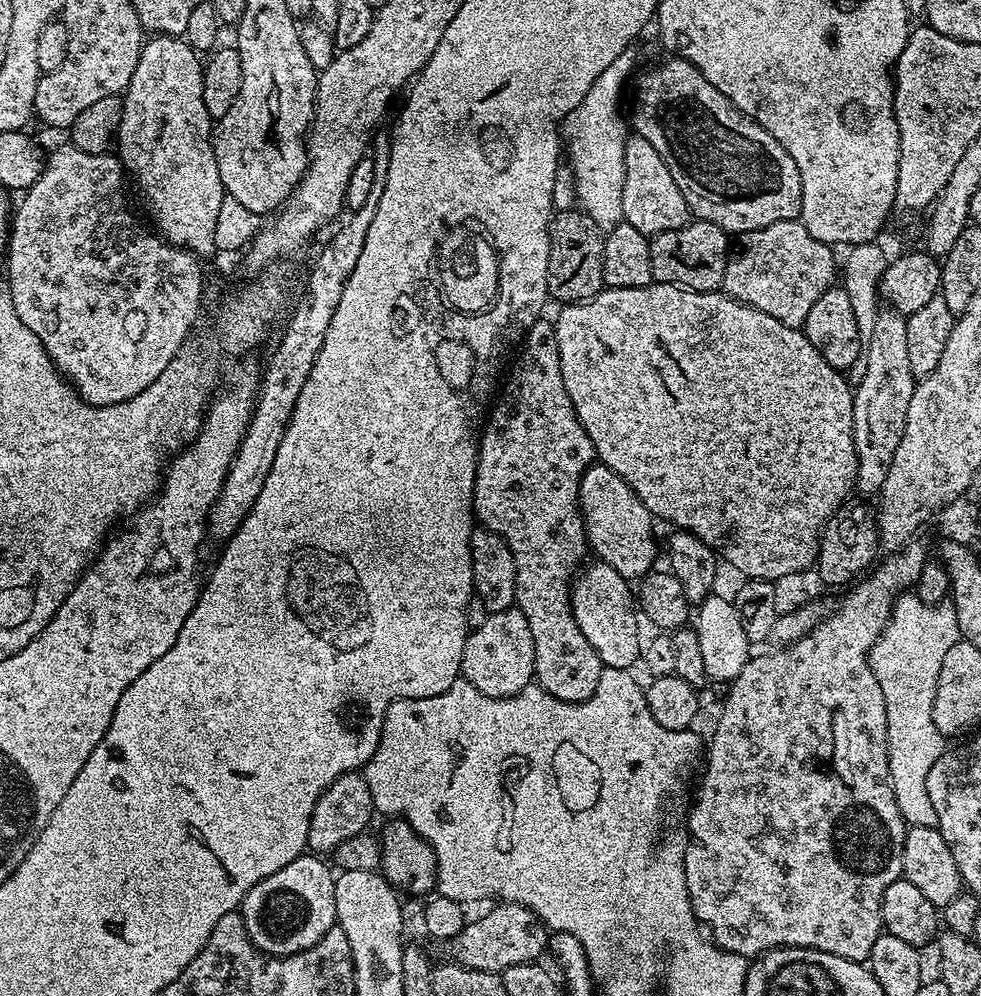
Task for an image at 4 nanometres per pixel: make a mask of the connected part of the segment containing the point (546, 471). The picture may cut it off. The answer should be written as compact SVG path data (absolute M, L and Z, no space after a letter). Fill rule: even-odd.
M548 318L536 320L534 326L528 328L528 335L524 337L520 350L520 357L517 358L516 365L512 368L512 381L505 386L504 393L502 393L503 388L499 393L499 396L501 396L500 401L498 401L499 396L495 401L495 404L497 403L496 409L494 409L494 404L491 411L487 413L486 423L483 425L482 435L478 440L472 511L475 519L483 527L488 528L491 532L503 538L514 554L514 566L516 567L515 607L520 608L522 614L526 614L526 622L530 622L530 634L534 638L534 646L536 647L535 683L562 702L582 702L586 698L590 698L594 694L594 690L598 690L598 678L604 669L604 664L598 658L594 646L590 646L590 642L586 642L586 634L582 634L582 630L578 630L578 622L572 613L572 602L570 599L570 585L577 575L578 569L585 563L586 557L584 557L584 552L587 553L589 551L588 536L584 532L584 515L580 512L580 483L582 482L582 474L596 460L596 451L590 442L590 434L586 434L582 422L578 422L578 414L570 402L570 394L566 394L566 382L562 382L562 366L558 358L558 338L556 337L555 323Z

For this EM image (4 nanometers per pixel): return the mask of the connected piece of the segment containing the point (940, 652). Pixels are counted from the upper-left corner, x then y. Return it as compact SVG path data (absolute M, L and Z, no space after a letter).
M901 594L892 605L892 621L888 623L878 642L874 642L872 653L868 655L874 678L878 678L878 686L882 686L882 698L886 698L888 761L894 798L898 802L898 810L902 810L905 825L913 828L935 828L938 822L938 814L934 814L934 806L930 806L930 794L926 794L926 778L930 774L930 766L934 766L934 762L938 762L938 758L946 750L946 738L938 730L938 726L934 726L934 694L938 686L938 670L942 670L942 658L946 658L950 646L961 639L956 612L951 603L931 606L921 602L915 594Z

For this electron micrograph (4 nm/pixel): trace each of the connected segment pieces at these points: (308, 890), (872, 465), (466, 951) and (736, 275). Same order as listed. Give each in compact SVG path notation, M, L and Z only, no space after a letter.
M302 854L294 858L290 866L282 866L278 874L262 878L245 894L238 911L257 952L265 952L267 956L289 956L310 950L310 946L317 944L322 934L336 923L334 872L320 860L323 859L319 855Z
M881 310L871 336L867 337L862 358L866 362L866 374L862 374L862 382L854 385L852 393L856 451L854 488L857 493L875 497L886 482L886 474L890 474L890 462L894 462L894 450L898 450L898 442L902 442L906 410L910 410L910 398L918 383L910 366L905 317L899 312Z
M507 902L497 903L497 908L489 910L485 916L480 916L477 920L469 919L464 928L454 939L447 941L446 948L453 961L470 970L482 970L483 972L502 973L510 966L522 966L541 959L540 955L546 952L546 945L550 936L540 920L528 908L523 908L520 904L509 904Z
M787 220L786 222L774 222L774 226L766 226L762 230L743 233L735 241L728 257L726 274L724 275L723 291L741 304L748 304L754 310L762 314L770 314L770 318L778 318L791 328L800 328L806 322L806 314L810 314L810 306L826 294L826 290L834 287L838 280L838 256L834 253L833 245L818 242L806 230L806 226L800 220Z

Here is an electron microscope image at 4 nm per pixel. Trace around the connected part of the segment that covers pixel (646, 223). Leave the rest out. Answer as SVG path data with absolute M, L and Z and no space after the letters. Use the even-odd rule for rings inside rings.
M639 134L629 135L624 151L622 214L623 223L634 226L634 230L649 238L666 230L678 230L690 219L686 198L682 198L678 182L674 182L670 170L666 170L662 154L658 154L658 150L654 150L654 146L650 146L650 142L646 142L646 138Z

